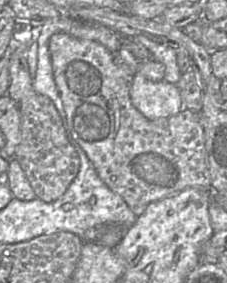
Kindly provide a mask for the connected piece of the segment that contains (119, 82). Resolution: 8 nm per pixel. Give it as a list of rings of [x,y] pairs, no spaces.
[[[55,33],[49,40],[49,54],[53,67],[53,76],[59,91],[66,117],[66,132],[67,129],[71,138],[85,152],[91,163],[93,164],[98,176],[101,180],[116,194],[120,195],[127,203],[136,217],[139,217],[146,210],[147,206],[155,201],[166,197],[173,196],[181,191],[192,188],[207,188],[211,189],[211,179],[209,174],[209,165],[207,162],[207,154],[205,148],[204,130],[200,123],[198,113],[183,109],[177,115],[161,120],[149,120],[140,111],[138,111],[131,102],[130,91],[132,87],[133,75],[130,67],[123,61],[120,56],[114,56],[104,45],[99,42],[87,39],[79,39],[67,33]]]

